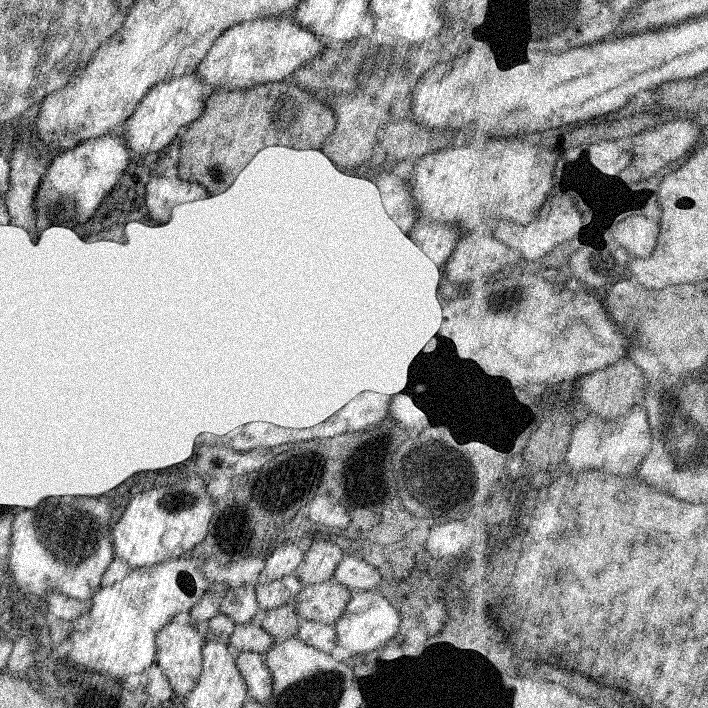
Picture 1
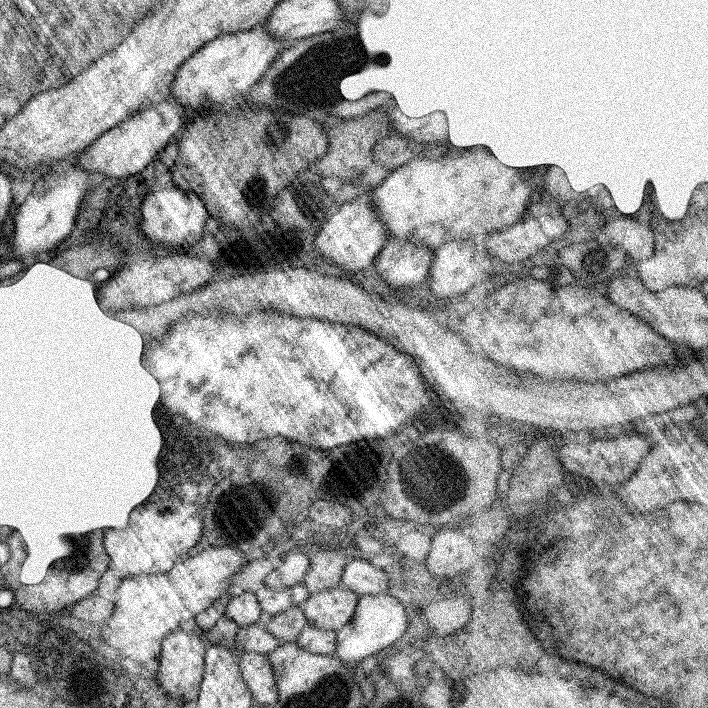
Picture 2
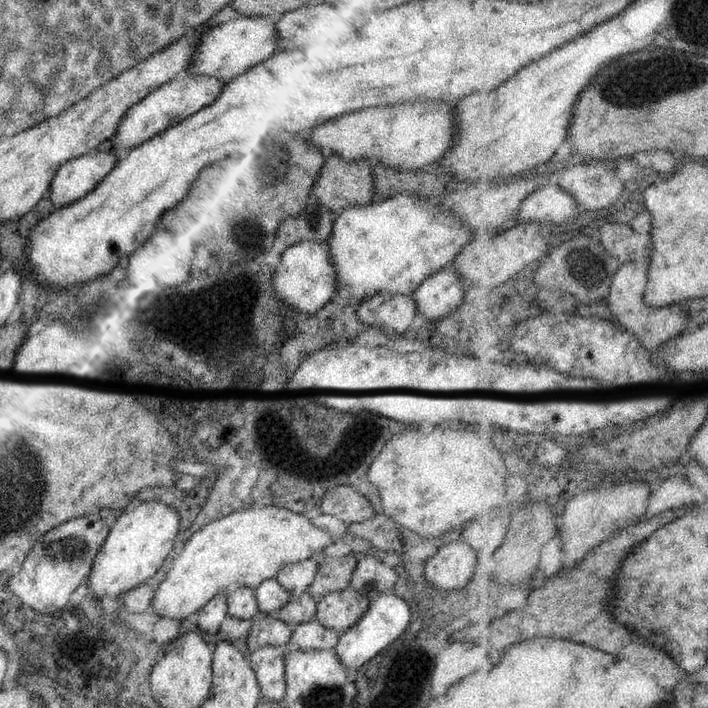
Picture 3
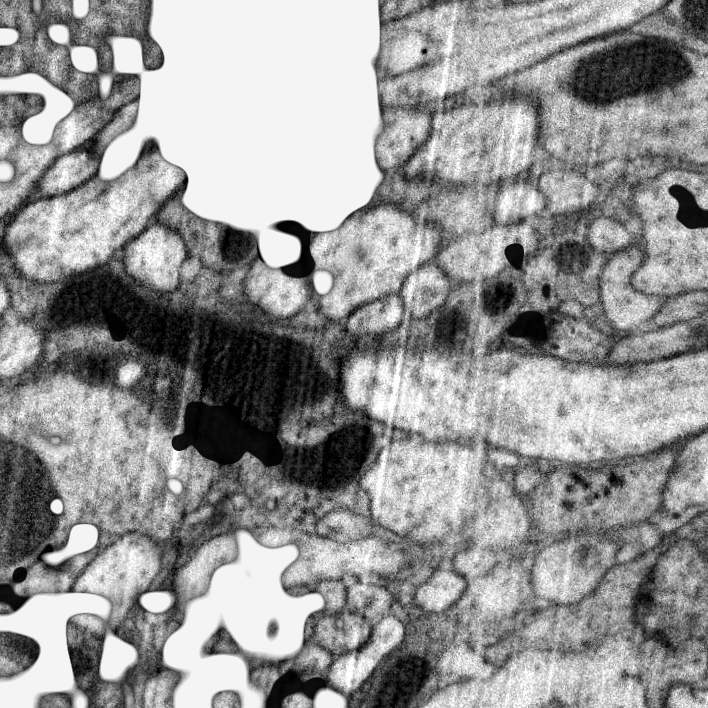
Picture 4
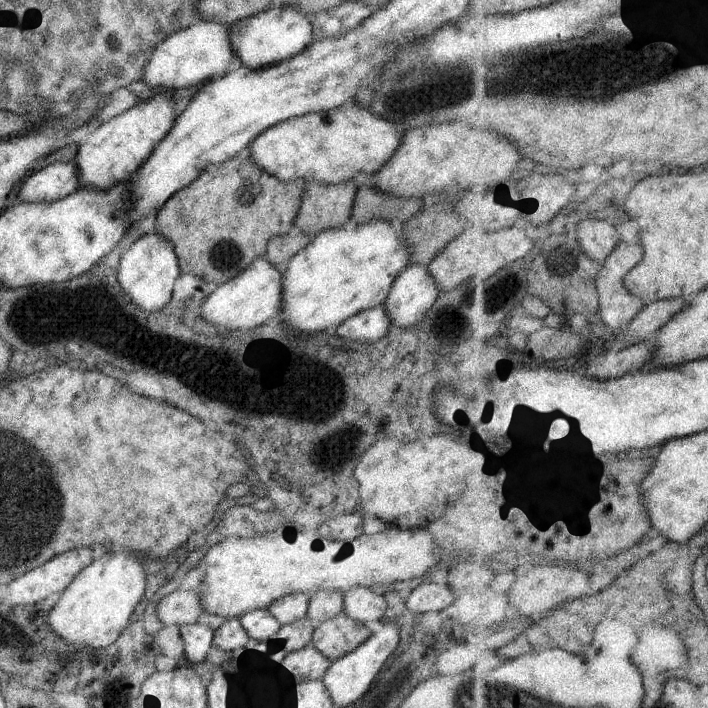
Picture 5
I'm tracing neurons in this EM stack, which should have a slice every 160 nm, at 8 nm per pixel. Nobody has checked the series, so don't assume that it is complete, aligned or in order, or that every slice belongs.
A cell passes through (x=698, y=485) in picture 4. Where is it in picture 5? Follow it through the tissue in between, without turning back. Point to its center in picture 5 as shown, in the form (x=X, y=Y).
(x=688, y=479)

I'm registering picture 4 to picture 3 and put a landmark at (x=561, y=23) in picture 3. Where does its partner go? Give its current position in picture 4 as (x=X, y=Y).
(x=557, y=22)

